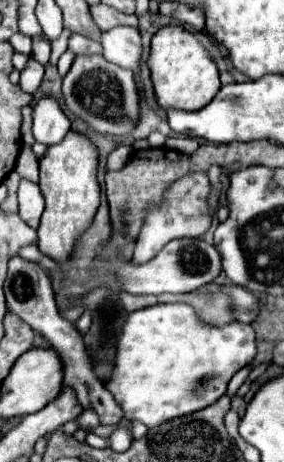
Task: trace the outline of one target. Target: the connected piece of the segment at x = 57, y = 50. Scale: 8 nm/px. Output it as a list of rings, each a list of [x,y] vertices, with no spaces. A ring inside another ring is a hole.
[[[64,33],[64,35],[60,35],[58,39],[52,41],[52,57],[50,57],[50,63],[52,63],[52,65],[56,65],[60,53],[66,49],[66,39],[68,39],[68,37],[66,37],[66,33]]]

